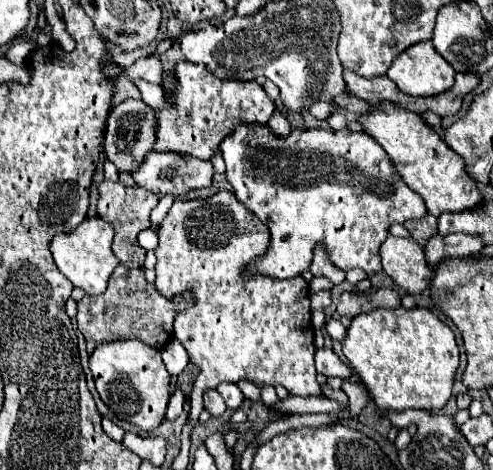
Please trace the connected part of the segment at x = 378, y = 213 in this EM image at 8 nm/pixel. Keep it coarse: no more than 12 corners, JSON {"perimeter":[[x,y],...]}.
{"perimeter":[[368,135],[220,145],[234,195],[270,231],[244,277],[302,275],[324,243],[382,271],[388,225],[426,205]]}

